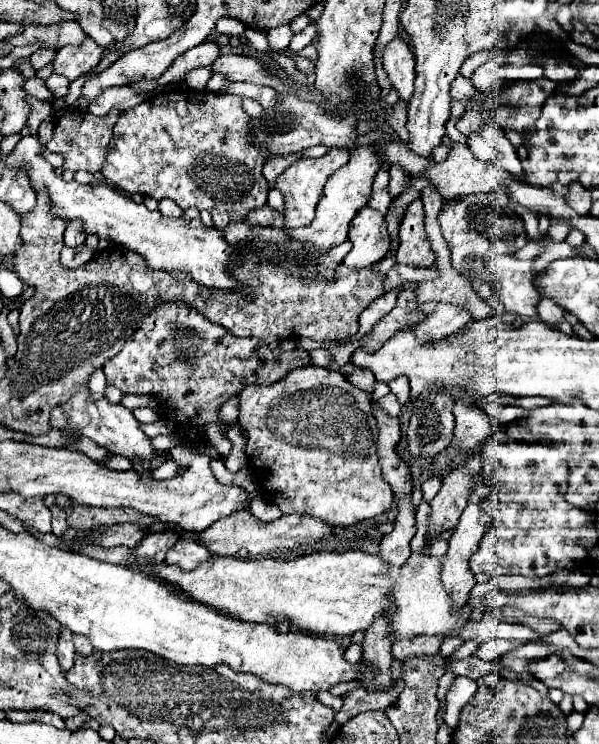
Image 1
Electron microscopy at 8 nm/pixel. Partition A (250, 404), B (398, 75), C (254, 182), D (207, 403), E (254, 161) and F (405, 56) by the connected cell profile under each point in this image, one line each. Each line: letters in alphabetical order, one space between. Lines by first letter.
A
B F
C E
D

